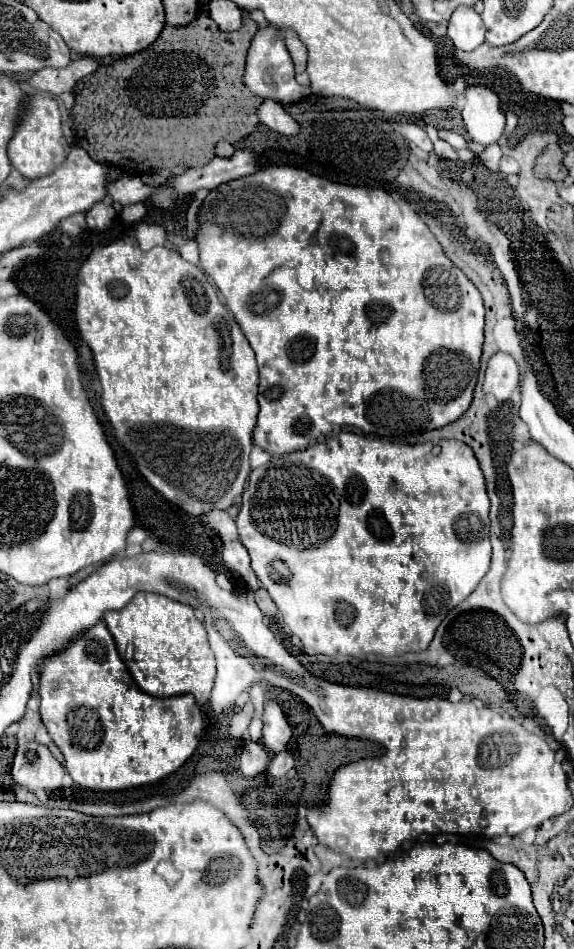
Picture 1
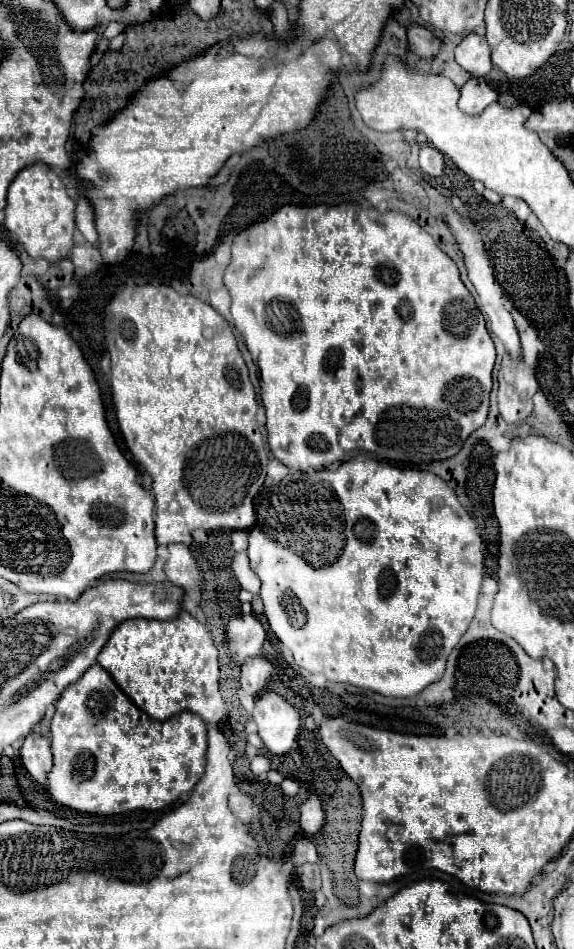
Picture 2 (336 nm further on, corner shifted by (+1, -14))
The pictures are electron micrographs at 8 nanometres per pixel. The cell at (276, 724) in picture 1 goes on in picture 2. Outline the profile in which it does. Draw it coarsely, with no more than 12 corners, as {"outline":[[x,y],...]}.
{"outline":[[277,693],[255,701],[253,721],[273,755],[285,755],[299,713]]}

